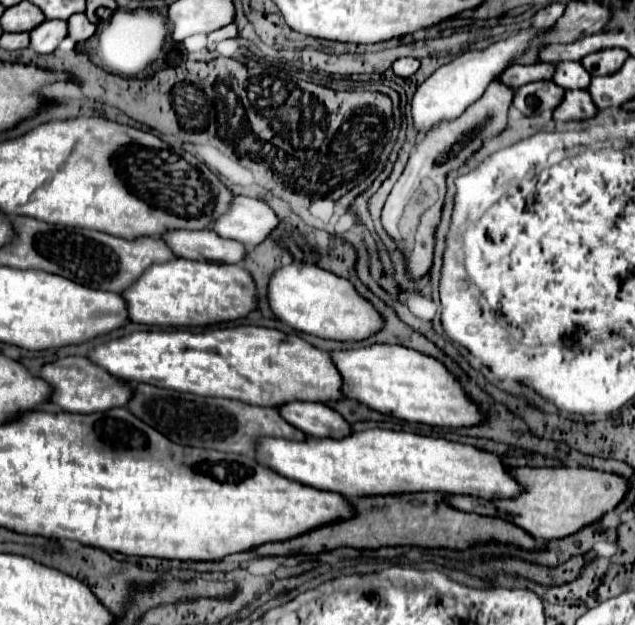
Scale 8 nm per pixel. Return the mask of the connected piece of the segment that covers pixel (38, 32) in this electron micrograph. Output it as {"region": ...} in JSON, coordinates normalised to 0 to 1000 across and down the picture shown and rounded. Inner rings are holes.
{"region":[[[69,34],[47,50],[47,75],[57,85],[82,85],[104,59],[104,34]]]}

